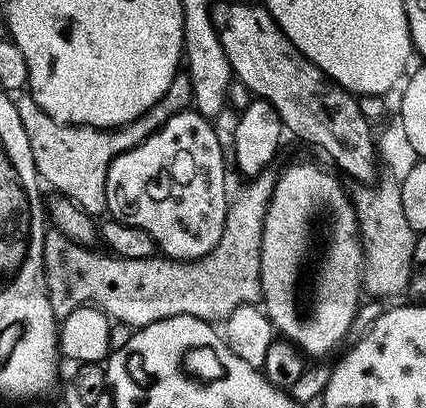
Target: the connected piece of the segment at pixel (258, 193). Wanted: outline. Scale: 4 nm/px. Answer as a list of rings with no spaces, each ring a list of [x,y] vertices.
[[[267,172],[259,178],[247,181],[246,187],[231,201],[230,211],[226,217],[224,236],[220,244],[208,256],[198,262],[175,262],[165,256],[150,259],[124,259],[109,253],[98,255],[97,249],[77,246],[57,232],[47,233],[44,244],[46,257],[46,287],[50,293],[52,312],[57,318],[64,319],[81,306],[95,305],[115,323],[123,322],[130,328],[151,326],[160,320],[176,316],[192,316],[211,324],[225,323],[226,319],[241,306],[252,306],[263,301],[262,297],[262,237],[268,208],[274,199],[276,178]]]

